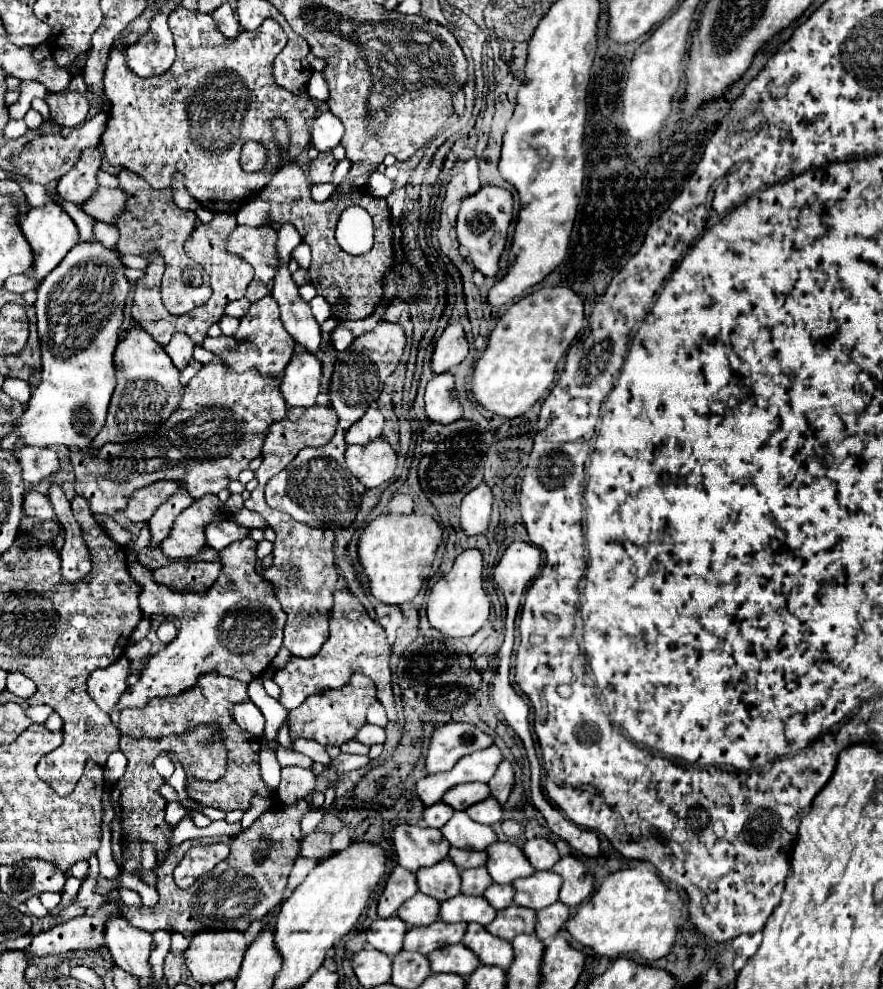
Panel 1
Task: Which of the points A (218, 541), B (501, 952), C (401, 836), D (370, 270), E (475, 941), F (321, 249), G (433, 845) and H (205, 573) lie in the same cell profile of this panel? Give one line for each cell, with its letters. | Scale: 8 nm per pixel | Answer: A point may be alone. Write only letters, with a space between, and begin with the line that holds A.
A
B E
C G
D F
H

